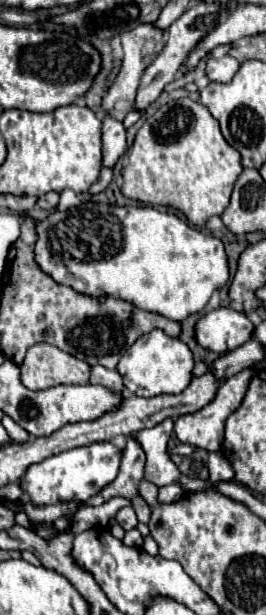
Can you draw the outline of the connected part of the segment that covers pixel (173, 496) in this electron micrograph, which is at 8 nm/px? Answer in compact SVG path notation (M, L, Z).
M170 484L170 486L164 486L158 490L158 500L162 504L168 504L168 502L176 502L184 496L184 490L180 484Z

